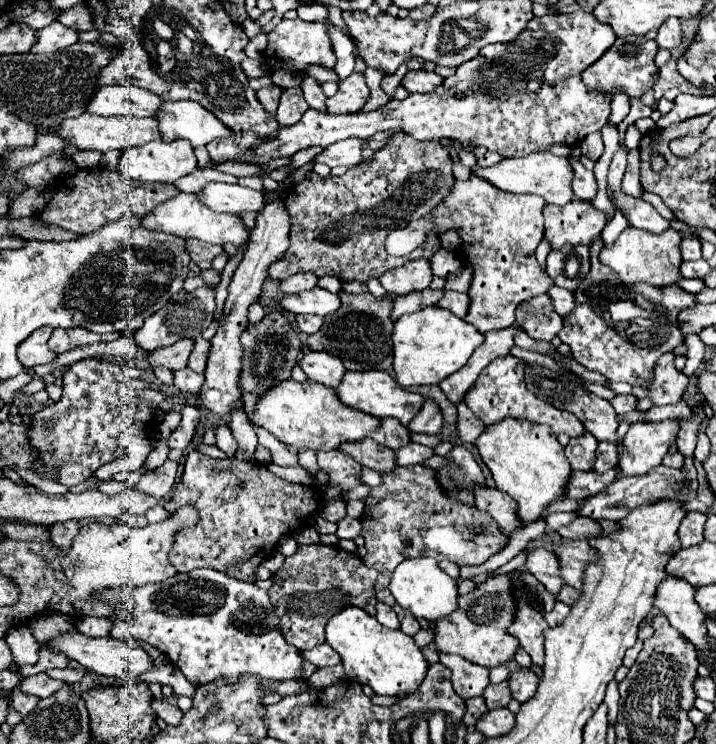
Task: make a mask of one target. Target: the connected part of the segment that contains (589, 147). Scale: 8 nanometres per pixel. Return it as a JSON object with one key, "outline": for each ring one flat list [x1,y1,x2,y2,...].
{"outline":[[592,132,588,134,582,142,580,142,580,150,584,156,592,158,592,160,598,160,602,156,602,150,604,150,604,144,602,144,602,134,600,132]]}

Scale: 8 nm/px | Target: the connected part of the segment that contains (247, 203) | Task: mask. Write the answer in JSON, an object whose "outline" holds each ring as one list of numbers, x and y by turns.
{"outline":[[208,184,198,198,216,212,258,212,264,204,264,196,258,190,244,188,240,184]]}

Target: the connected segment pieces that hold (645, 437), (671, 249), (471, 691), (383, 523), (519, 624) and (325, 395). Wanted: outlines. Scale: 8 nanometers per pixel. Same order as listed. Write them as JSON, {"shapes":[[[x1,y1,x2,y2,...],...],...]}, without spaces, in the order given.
{"shapes":[[[678,420,664,422,634,422,622,440,620,468,624,476,646,474,654,466,662,464,670,446,680,432]],[[628,226,614,242,614,246,604,246,600,252,600,262,610,266,620,280,624,280,624,284,636,284,636,282,646,282,650,286,656,288,664,288,664,286,672,286,678,284,684,276,680,276,680,264,682,264,682,256,680,256,680,232,668,228,662,234,652,234,640,228,632,228]],[[440,652,438,656,440,656,440,662,444,662,444,666,448,666,452,670,452,686,458,696,462,696,464,700,482,696,484,688,490,684,488,668,476,666,456,654]],[[422,464,402,466,402,468,396,468,392,474,384,474,384,482,376,486,366,500,362,524,364,524,362,536,366,540,364,546,368,550,368,554,364,556,364,564,376,568,382,574,382,578,376,580,374,590,376,590,376,598,390,606,394,606,396,602,388,592,390,574,402,560,414,558,414,556,432,556,436,560,442,560,442,554,430,552,428,546,424,544,424,536,430,526,448,526,448,528,454,528,458,534,462,534,468,550,462,556,450,558,458,566,482,564,492,554,506,548,508,544,508,536,498,532,496,520,488,520,488,514,480,512,480,508,474,508,460,500,450,498,450,494,438,482,436,470]],[[518,568,516,572,524,572,524,576,516,580,518,612,508,632,520,640,536,666,544,666,544,638,540,636,544,636,542,632,548,628,544,614,552,610,556,598,530,572,526,572,526,568]],[[284,380,268,390,256,404,254,422,272,432,280,442,288,444,294,452,298,450,336,450,344,442,358,442,368,438,376,428,380,428,380,420,368,416,366,412,356,412,356,408,348,408,338,396,334,388,324,384,306,380]]]}

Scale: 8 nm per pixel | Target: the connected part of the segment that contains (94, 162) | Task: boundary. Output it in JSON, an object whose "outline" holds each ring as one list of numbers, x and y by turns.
{"outline":[[78,150,74,154,74,162,78,168,92,168,92,166,98,166,100,164,100,158,102,158,102,152,96,152,96,150]]}

